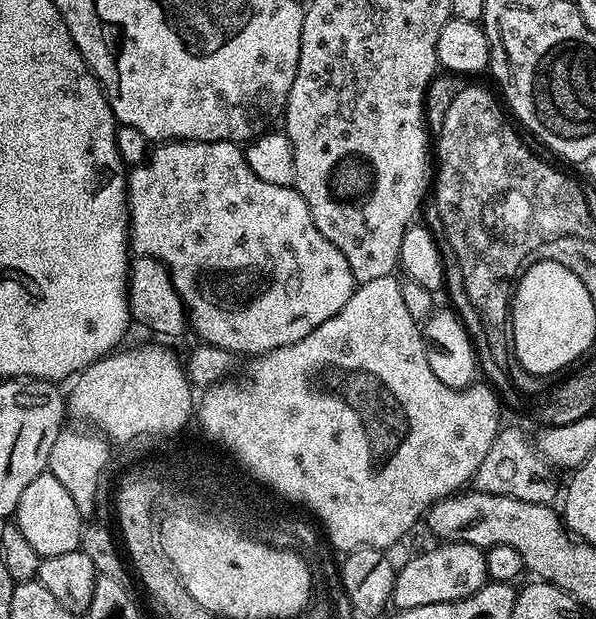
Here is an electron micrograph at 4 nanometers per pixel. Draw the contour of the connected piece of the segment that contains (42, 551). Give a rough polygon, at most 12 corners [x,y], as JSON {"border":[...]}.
{"border":[[54,475],[28,484],[16,522],[43,559],[80,548],[84,517]]}

